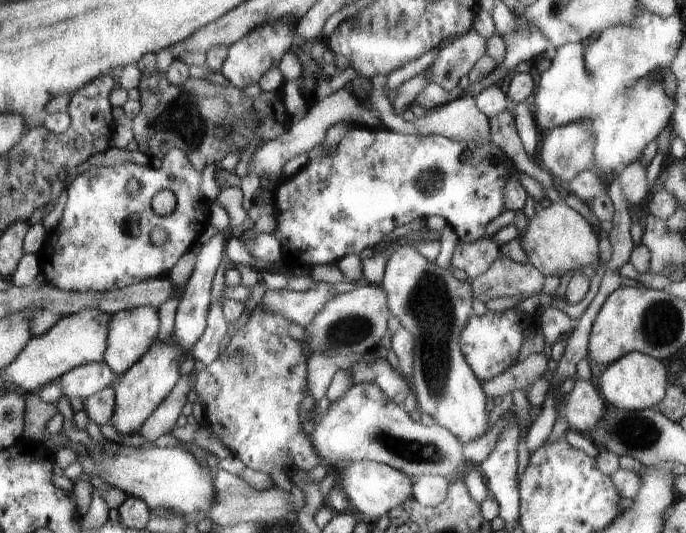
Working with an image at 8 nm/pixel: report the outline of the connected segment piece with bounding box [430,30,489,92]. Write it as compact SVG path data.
M474 30L454 38L432 59L430 82L437 82L446 92L458 89L478 60L488 54L488 40Z

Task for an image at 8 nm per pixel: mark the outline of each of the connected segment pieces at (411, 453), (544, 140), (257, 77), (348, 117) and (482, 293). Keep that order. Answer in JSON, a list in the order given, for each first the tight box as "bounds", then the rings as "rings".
[{"bounds":[309,383,472,481],"rings":[[[356,383],[343,397],[331,403],[327,413],[314,426],[309,439],[322,455],[324,465],[336,468],[341,464],[355,461],[376,461],[398,469],[416,480],[422,475],[440,475],[449,481],[466,476],[472,467],[467,464],[463,453],[463,444],[447,428],[440,425],[427,426],[416,422],[404,411],[403,405],[389,399],[385,392],[375,383]]]},{"bounds":[540,119,601,182],"rings":[[[586,119],[553,128],[542,134],[542,138],[540,138],[542,144],[540,146],[540,156],[548,173],[554,174],[556,178],[560,178],[563,182],[570,182],[582,170],[601,174],[601,170],[595,163],[596,137],[591,126],[591,120]]]},{"bounds":[221,24,296,89],"rings":[[[274,24],[258,27],[249,32],[244,38],[229,47],[221,73],[231,85],[245,89],[250,84],[260,82],[261,78],[273,67],[278,67],[286,51],[295,48],[296,25]]]},{"bounds":[248,87,381,180],"rings":[[[342,87],[336,92],[333,92],[327,97],[319,98],[311,104],[308,113],[298,122],[290,124],[289,128],[285,130],[280,136],[274,140],[265,142],[259,149],[256,149],[251,155],[248,165],[249,172],[256,174],[260,178],[264,178],[268,173],[270,180],[273,178],[278,180],[282,167],[290,158],[300,154],[310,152],[314,146],[319,146],[326,136],[329,128],[338,122],[351,123],[353,127],[378,127],[381,126],[380,116],[370,107],[366,102],[353,96],[347,89]]]},{"bounds":[470,254,545,304],"rings":[[[501,254],[488,271],[470,283],[473,296],[486,304],[491,298],[499,296],[521,296],[522,300],[525,300],[535,294],[540,294],[545,283],[545,276],[534,265],[521,264]]]}]

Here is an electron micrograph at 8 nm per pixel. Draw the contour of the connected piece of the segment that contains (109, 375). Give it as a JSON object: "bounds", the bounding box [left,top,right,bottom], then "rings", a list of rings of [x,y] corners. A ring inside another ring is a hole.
{"bounds":[61,362,116,400],"rings":[[[107,362],[82,365],[61,378],[65,396],[83,400],[90,398],[110,386],[116,375]]]}

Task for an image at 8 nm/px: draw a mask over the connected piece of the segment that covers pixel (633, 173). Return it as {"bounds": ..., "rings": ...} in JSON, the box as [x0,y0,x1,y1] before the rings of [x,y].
{"bounds":[619,157,649,206],"rings":[[[642,157],[633,160],[633,163],[628,163],[619,171],[621,187],[629,205],[636,206],[646,198],[649,190],[646,171],[647,166],[642,163]]]}

